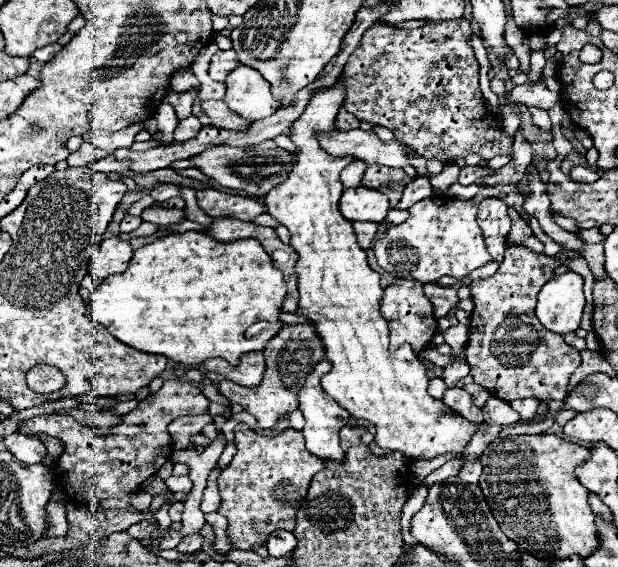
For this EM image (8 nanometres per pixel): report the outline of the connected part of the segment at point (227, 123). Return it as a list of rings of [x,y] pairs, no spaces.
[[[202,100],[202,110],[210,118],[210,124],[224,130],[246,130],[250,126],[250,120],[242,120],[238,114],[234,114],[224,102],[218,100]]]

